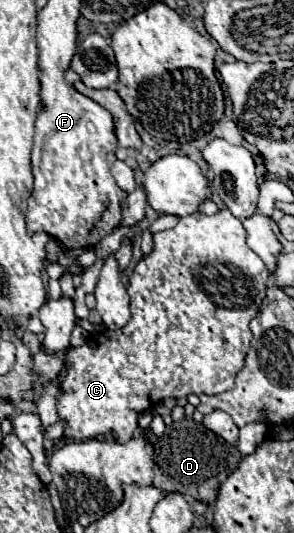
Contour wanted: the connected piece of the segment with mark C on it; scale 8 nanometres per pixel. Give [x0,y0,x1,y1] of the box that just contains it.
[57,208,269,442]

